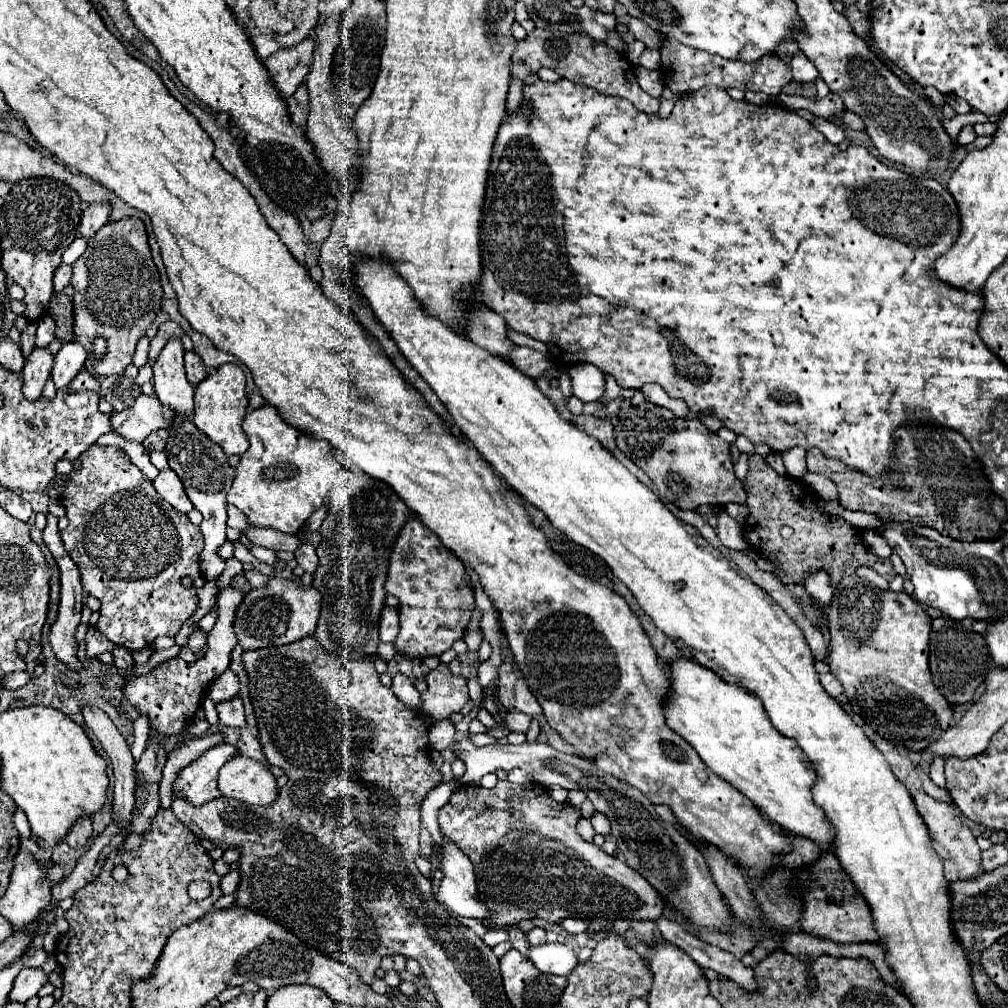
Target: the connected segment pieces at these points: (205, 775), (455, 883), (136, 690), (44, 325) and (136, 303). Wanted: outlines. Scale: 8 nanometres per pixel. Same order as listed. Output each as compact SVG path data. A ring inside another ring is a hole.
M218 744L210 750L206 750L204 754L200 754L194 762L190 762L188 766L184 766L178 772L178 776L172 784L174 796L184 798L192 806L218 798L220 796L218 786L216 786L218 770L234 754L236 754L236 748L228 746L228 744Z
M442 838L442 852L438 856L438 864L444 878L440 880L440 890L438 894L434 894L434 898L458 916L486 920L486 906L476 896L474 866L452 840Z
M230 586L218 594L218 608L220 608L218 622L208 636L208 650L204 652L204 656L196 658L192 664L176 656L158 664L146 676L140 676L134 680L130 678L124 682L122 694L130 702L130 706L134 706L140 712L140 716L148 718L150 734L156 732L156 736L162 736L162 738L178 738L178 740L182 738L182 732L188 728L190 720L194 718L196 710L206 698L208 686L230 664L230 652L236 646L236 636L234 636L234 630L230 628L230 620L234 620L234 608L238 600L242 600L242 596L244 596L242 592Z
M44 316L38 322L38 332L36 332L36 348L48 346L54 340L54 320L50 316Z
M130 216L118 222L108 222L102 226L94 238L88 240L86 252L72 264L72 280L74 288L74 340L86 348L90 354L94 346L94 338L102 336L108 342L106 354L100 360L92 362L92 374L94 376L112 376L122 372L126 368L136 352L138 340L146 334L150 324L156 320L156 310L160 308L162 300L162 286L160 286L160 276L158 270L152 262L150 256L150 246L148 246L148 236L144 230L144 224L140 218Z

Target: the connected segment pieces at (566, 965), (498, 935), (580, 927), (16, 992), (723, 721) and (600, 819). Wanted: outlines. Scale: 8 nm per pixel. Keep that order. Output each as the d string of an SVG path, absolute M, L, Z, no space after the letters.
M562 942L530 946L530 960L538 970L546 974L558 974L558 976L570 974L572 968L578 964L576 954Z
M488 930L486 934L484 934L484 942L488 944L488 946L494 946L494 944L500 944L500 942L506 942L510 938L510 934L508 934L508 930Z
M574 918L563 920L561 925L565 931L571 934L580 934L588 928L588 922L586 920Z
M26 968L16 976L8 1000L24 1004L28 998L34 998L38 994L44 982L46 982L46 974L40 968Z
M674 658L670 664L670 690L664 702L666 724L692 744L716 776L748 796L782 830L806 836L822 848L830 846L834 830L830 830L822 808L812 802L810 794L816 780L814 770L798 744L770 724L758 698L736 684L728 684L694 658Z
M596 812L596 814L592 816L592 826L594 826L596 834L602 834L602 836L608 836L608 834L610 834L610 822L608 822L608 818L606 818L604 814L600 814L600 812Z

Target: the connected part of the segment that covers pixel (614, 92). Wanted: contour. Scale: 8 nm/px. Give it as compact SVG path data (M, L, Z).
M540 28L532 30L524 40L516 42L516 50L512 54L512 76L524 78L528 74L536 74L540 68L552 68L558 74L562 74L562 78L568 78L572 82L582 82L584 86L590 86L590 88L598 90L600 94L626 98L638 110L642 110L646 114L658 112L660 100L652 98L638 86L632 64L628 64L628 60L622 54L618 54L616 50L608 48L606 44L596 44L588 36L572 34L572 36L560 40L558 36L554 36L554 32L542 32Z

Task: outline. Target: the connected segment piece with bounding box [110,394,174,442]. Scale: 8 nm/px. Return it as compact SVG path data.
M140 396L138 402L122 412L112 412L110 424L112 432L120 434L124 440L142 442L150 432L158 428L168 428L172 424L172 414L168 408L158 404L156 396Z

